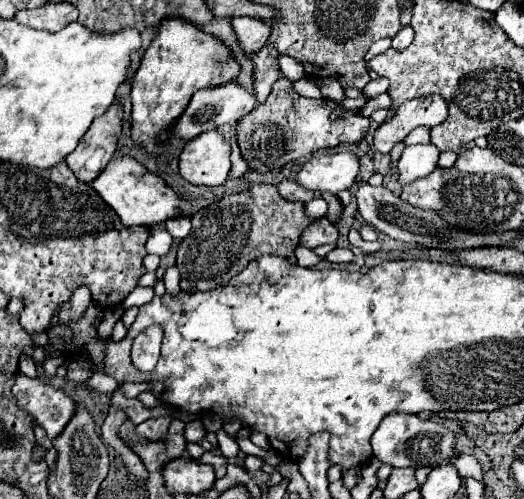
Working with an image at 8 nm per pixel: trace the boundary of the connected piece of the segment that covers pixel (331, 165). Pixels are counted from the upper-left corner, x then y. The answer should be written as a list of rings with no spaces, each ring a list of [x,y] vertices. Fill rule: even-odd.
[[[344,152],[344,154],[326,154],[326,156],[316,156],[312,160],[308,160],[300,172],[296,174],[296,184],[306,188],[306,190],[312,190],[312,192],[330,192],[330,194],[338,194],[340,190],[348,190],[352,186],[352,182],[356,180],[356,174],[358,174],[358,156],[352,154],[352,152]]]

